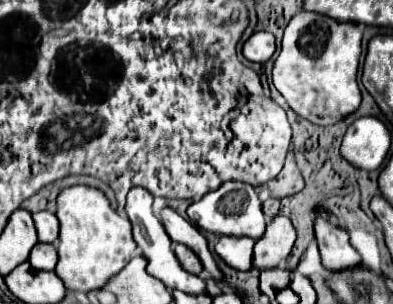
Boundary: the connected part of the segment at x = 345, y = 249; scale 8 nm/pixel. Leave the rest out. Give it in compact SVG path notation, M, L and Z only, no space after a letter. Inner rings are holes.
M317 212L317 224L315 224L315 234L317 234L317 244L321 250L321 262L329 272L341 272L349 270L361 264L361 258L357 250L349 244L349 236L345 230L339 226L327 224L327 214Z

